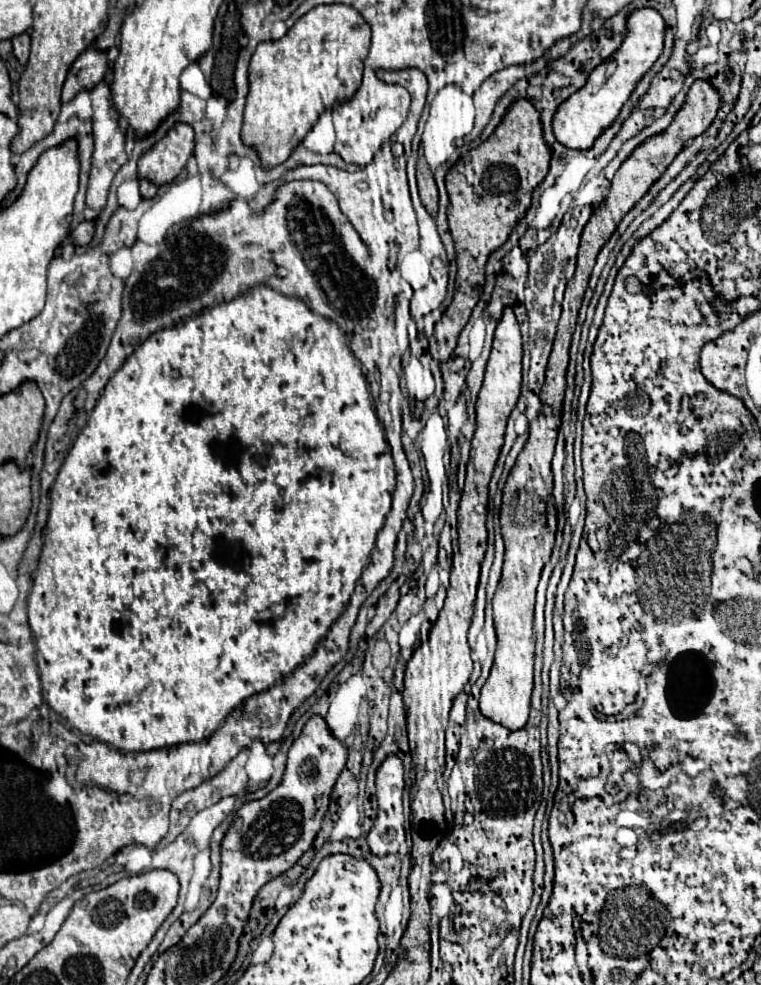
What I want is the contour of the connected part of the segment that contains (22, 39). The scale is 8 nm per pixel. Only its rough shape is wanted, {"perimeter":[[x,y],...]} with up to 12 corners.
{"perimeter":[[29,34],[11,38],[13,54],[21,64],[29,58]]}

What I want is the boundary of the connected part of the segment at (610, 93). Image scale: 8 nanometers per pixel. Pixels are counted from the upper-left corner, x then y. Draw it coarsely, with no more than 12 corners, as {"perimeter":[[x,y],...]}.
{"perimeter":[[657,10],[627,16],[625,38],[561,102],[553,134],[587,150],[615,122],[663,50]]}

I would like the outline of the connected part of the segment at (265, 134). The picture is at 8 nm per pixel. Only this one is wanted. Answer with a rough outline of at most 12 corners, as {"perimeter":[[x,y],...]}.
{"perimeter":[[319,4],[249,62],[243,142],[285,162],[355,94],[371,28]]}

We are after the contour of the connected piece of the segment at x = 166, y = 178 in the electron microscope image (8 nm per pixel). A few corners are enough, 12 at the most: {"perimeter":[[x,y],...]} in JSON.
{"perimeter":[[177,122],[137,162],[139,178],[171,182],[193,154],[193,128]]}

